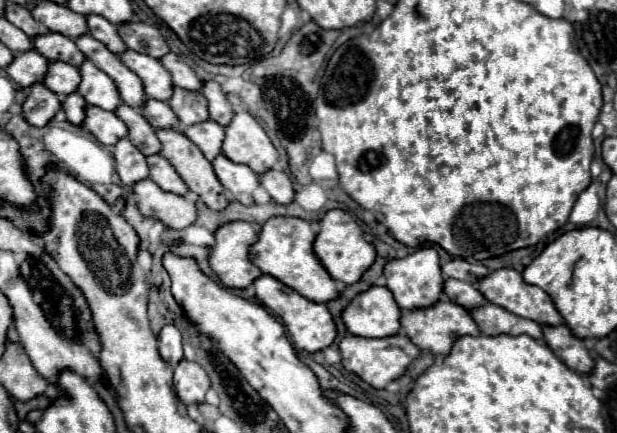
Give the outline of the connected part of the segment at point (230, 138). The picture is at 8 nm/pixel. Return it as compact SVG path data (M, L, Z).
M245 110L235 112L231 124L225 128L223 154L237 164L249 166L255 174L263 174L279 160L279 154L265 130Z

